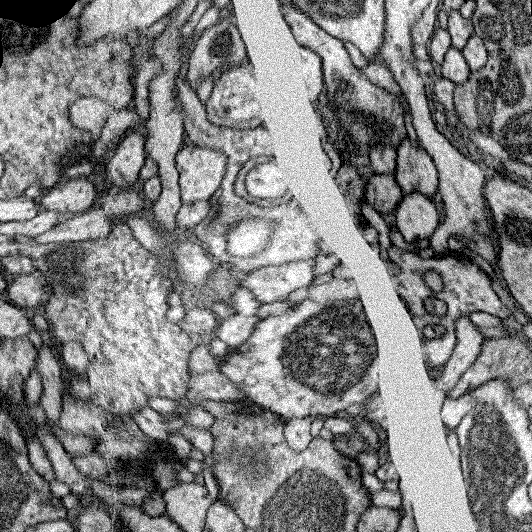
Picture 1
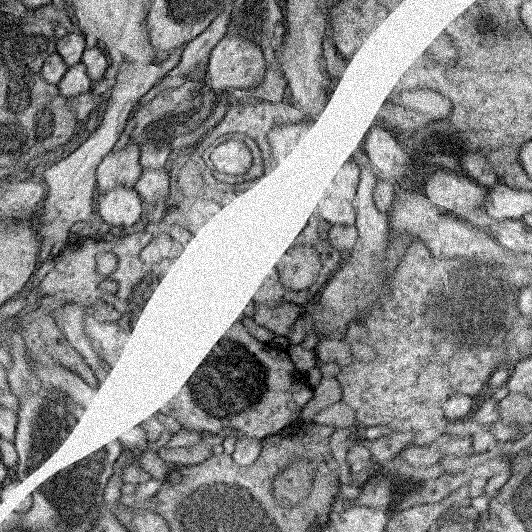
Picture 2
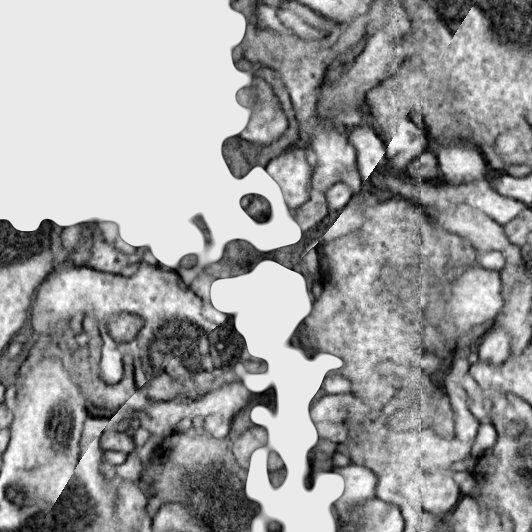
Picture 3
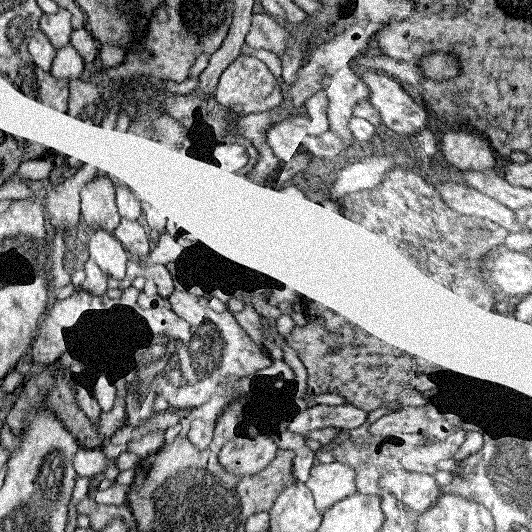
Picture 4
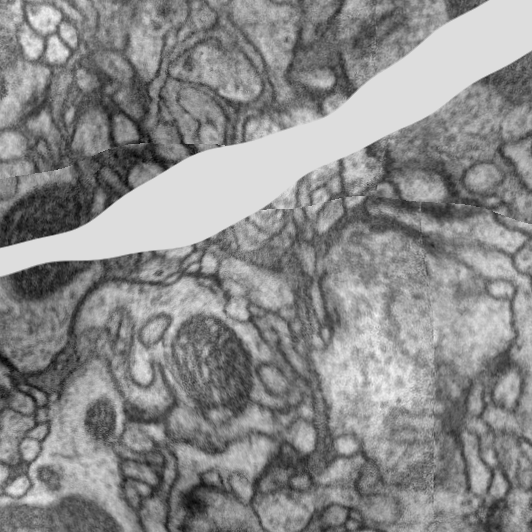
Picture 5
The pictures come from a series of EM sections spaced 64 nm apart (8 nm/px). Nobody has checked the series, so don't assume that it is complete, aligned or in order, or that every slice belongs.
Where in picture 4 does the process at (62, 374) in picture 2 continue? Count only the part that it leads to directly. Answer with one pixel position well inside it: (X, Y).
(87, 464)

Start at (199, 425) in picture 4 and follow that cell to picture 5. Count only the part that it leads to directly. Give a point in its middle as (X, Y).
(242, 489)

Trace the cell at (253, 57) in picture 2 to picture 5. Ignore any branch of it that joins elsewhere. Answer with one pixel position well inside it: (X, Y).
(228, 73)

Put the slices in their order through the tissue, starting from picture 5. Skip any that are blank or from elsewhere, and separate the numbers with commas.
5, 3, 4, 1, 2

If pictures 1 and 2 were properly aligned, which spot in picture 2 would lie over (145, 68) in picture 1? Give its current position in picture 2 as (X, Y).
(324, 19)

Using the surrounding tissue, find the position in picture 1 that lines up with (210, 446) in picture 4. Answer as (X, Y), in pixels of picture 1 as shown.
(290, 455)

